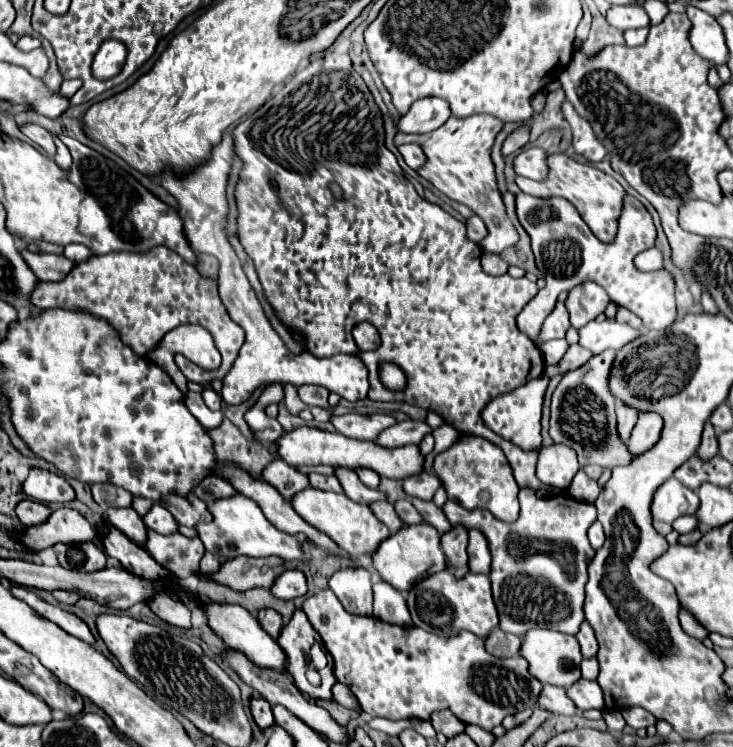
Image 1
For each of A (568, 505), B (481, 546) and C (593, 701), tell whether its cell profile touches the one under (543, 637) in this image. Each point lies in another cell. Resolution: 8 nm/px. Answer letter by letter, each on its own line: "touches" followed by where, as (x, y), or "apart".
A: touches (549, 629)
B: apart
C: touches (573, 683)

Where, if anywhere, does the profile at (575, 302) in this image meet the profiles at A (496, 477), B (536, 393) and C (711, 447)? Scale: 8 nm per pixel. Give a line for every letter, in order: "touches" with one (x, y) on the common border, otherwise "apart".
A: apart
B: apart
C: apart

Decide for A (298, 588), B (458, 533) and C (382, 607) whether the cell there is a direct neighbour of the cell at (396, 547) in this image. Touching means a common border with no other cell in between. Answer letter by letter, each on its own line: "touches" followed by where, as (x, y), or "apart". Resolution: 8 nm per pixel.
A: apart
B: touches (443, 551)
C: touches (394, 587)

